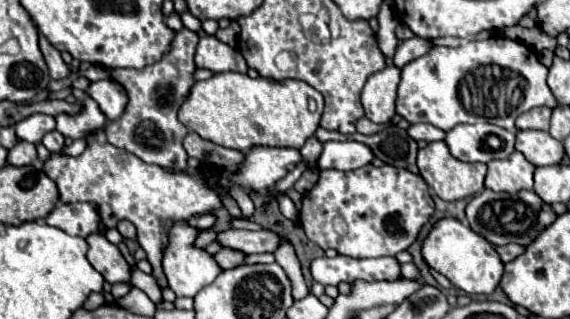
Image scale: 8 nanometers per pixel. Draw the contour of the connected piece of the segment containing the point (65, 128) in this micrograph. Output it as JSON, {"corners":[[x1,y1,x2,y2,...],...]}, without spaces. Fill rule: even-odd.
{"corners":[[86,98,86,100,82,100,82,104,84,104,84,110,76,116,68,116,68,114,56,116,56,130,62,136,76,140,76,138,86,138,88,134,94,134,104,128,106,118,100,112,96,100]]}

